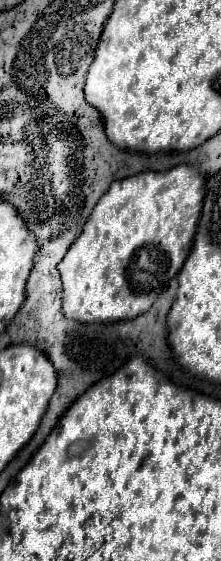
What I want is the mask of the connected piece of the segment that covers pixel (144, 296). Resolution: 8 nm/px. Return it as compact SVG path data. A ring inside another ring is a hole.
M177 165L169 171L145 171L135 177L113 181L107 195L95 205L91 219L83 225L73 247L57 265L63 281L63 315L81 323L111 323L145 313L183 267L191 251L203 199L205 179L191 165Z

